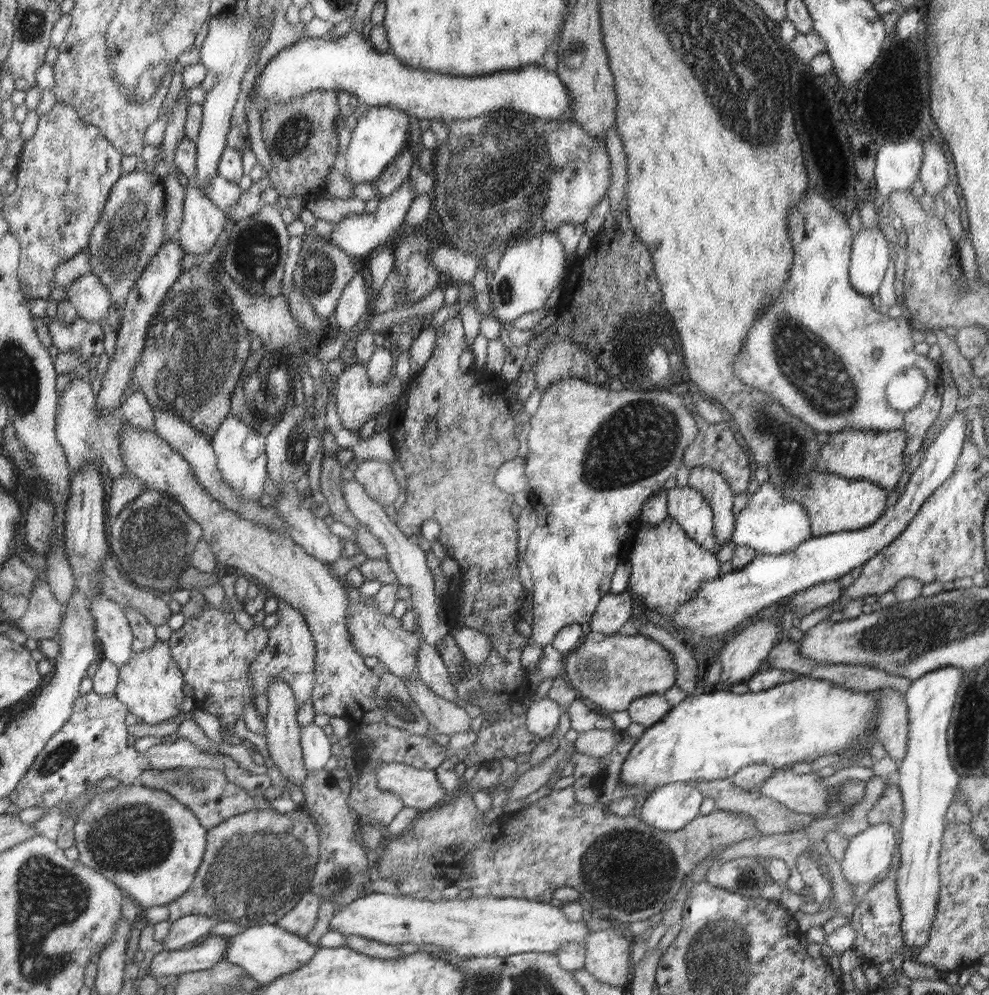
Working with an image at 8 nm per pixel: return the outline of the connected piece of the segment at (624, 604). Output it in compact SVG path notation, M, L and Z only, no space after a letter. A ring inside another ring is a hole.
M628 590L619 594L605 594L597 604L597 610L586 629L602 632L607 636L618 634L619 630L631 619L633 613L632 598Z

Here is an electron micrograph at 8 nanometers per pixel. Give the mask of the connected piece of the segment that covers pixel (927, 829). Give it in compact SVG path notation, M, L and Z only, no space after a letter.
M947 666L912 681L912 686L903 693L904 703L907 707L908 743L906 743L906 757L894 774L893 781L900 789L905 816L900 822L900 836L897 846L900 850L900 861L895 887L898 900L901 903L901 931L905 937L905 948L914 951L922 949L928 942L929 932L937 913L941 887L939 856L943 847L945 828L948 826L945 818L948 816L949 806L955 800L960 779L956 771L957 768L954 768L953 760L948 757L950 754L948 733L950 722L952 722L952 710L956 706L960 681L962 681L962 669Z

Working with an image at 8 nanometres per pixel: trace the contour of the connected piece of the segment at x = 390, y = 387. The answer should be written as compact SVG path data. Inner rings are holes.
M353 362L348 365L336 379L338 382L336 410L342 426L352 432L358 431L360 426L366 424L368 420L377 417L388 404L392 404L393 408L401 392L401 380L397 376L392 376L388 384L378 385L369 378L367 368L360 362Z

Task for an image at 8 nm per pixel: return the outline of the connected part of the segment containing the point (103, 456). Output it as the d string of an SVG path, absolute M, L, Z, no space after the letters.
M79 378L70 381L70 386L62 393L57 414L58 442L65 449L69 468L76 471L87 462L97 460L102 475L110 479L111 483L130 474L122 454L122 419L124 418L119 411L101 415L99 404L96 404L96 394L88 381Z

